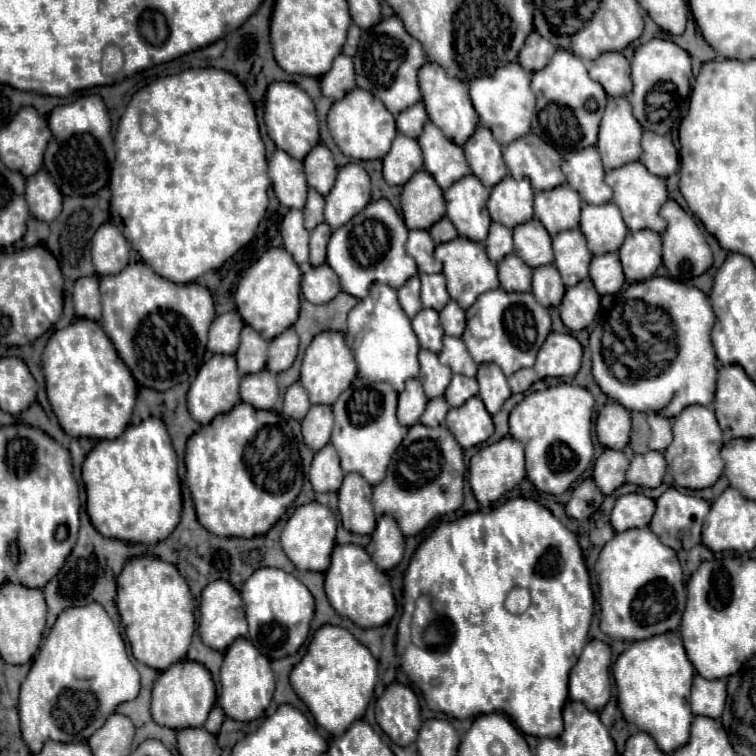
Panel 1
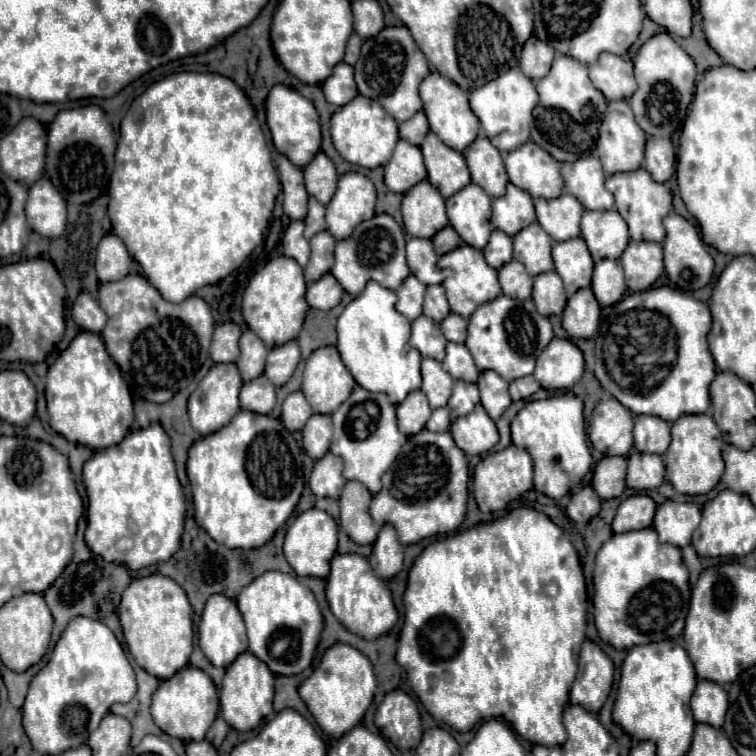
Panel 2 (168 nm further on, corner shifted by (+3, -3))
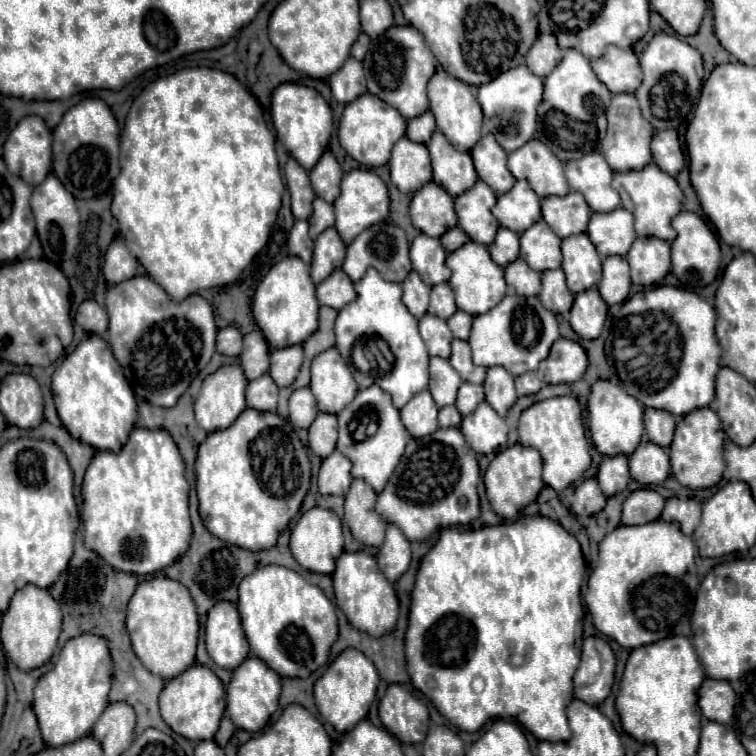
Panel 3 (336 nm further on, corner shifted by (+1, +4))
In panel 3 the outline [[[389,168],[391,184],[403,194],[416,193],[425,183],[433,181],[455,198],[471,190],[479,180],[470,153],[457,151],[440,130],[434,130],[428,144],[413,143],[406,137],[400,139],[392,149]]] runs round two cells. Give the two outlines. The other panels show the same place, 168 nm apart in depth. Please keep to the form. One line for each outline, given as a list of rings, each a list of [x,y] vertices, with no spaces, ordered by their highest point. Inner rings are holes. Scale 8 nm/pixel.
[[[434,130],[434,134],[427,144],[427,149],[433,167],[433,183],[443,187],[445,191],[448,192],[448,195],[455,198],[475,186],[479,177],[469,152],[457,151],[440,130]]]
[[[406,137],[400,139],[394,145],[391,152],[389,168],[391,184],[403,194],[416,193],[425,183],[433,181],[433,167],[427,144],[413,143],[413,141],[410,141],[410,139]]]

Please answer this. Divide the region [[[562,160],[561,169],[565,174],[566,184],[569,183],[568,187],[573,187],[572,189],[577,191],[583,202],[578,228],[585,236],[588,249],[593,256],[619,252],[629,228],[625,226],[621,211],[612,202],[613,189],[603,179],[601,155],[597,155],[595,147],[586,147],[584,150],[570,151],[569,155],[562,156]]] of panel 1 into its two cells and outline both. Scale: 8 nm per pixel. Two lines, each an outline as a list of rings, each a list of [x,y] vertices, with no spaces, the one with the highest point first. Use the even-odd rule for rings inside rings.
[[[595,147],[570,151],[569,155],[562,156],[562,160],[566,184],[577,191],[583,203],[602,205],[612,202],[613,189],[603,179],[601,155],[597,155]]]
[[[583,203],[578,226],[585,236],[588,249],[594,255],[619,252],[629,228],[615,203],[593,205]]]

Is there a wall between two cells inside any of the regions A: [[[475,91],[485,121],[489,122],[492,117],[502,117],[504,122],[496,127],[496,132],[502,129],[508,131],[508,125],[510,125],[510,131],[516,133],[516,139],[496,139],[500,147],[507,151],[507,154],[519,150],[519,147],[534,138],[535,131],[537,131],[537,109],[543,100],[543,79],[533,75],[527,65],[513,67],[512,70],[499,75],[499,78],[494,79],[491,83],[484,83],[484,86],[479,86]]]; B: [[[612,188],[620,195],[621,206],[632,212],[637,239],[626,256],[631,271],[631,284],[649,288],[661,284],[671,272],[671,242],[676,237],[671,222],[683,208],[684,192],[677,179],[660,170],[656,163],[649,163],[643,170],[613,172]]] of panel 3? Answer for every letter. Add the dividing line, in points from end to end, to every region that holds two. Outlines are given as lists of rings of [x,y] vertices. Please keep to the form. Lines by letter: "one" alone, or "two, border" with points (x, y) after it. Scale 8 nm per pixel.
A: one
B: two, border (637, 237), (656, 236), (670, 242)

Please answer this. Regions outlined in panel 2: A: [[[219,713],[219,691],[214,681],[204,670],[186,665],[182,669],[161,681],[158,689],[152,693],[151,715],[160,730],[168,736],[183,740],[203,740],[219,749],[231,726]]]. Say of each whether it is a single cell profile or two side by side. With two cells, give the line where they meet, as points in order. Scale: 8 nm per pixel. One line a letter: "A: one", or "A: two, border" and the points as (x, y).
A: two, border (217, 713), (204, 735), (205, 738)

